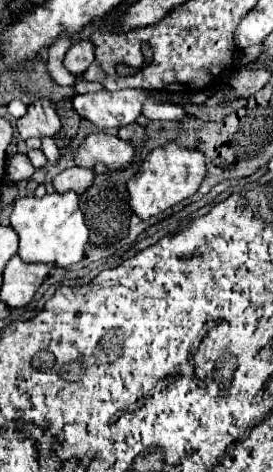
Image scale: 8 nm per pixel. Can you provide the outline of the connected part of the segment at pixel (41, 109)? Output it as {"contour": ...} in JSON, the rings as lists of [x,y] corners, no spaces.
{"contour":[[[49,99],[31,103],[27,115],[17,119],[17,133],[23,141],[27,141],[29,137],[55,137],[59,129],[61,121]]]}

